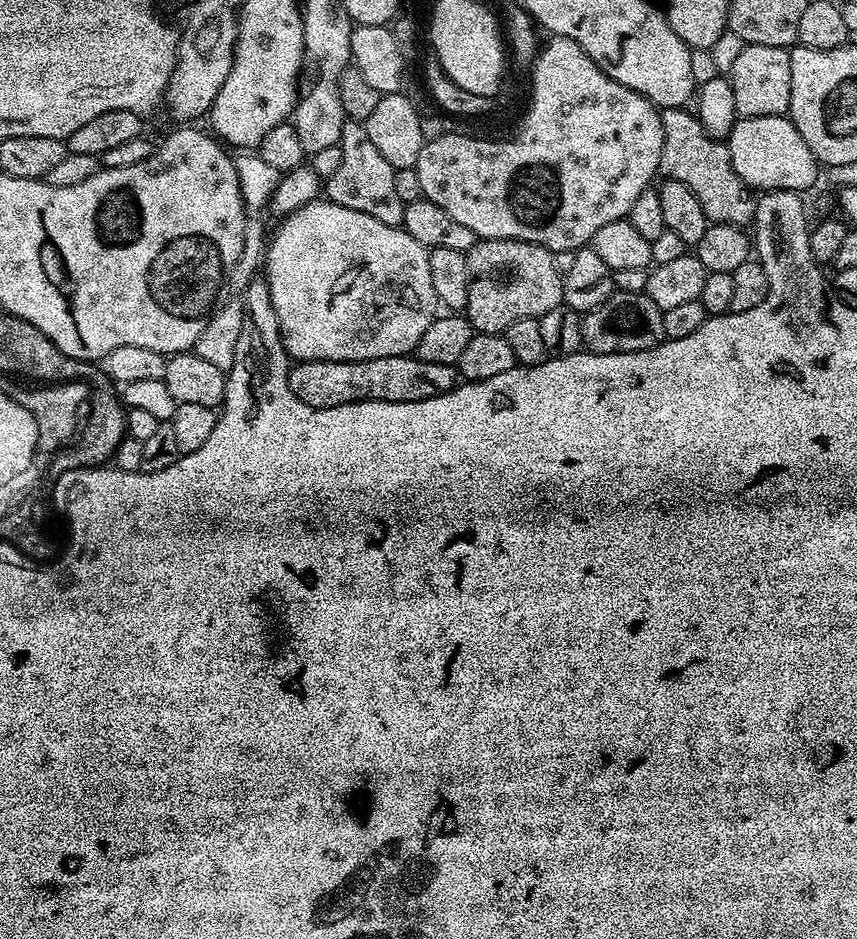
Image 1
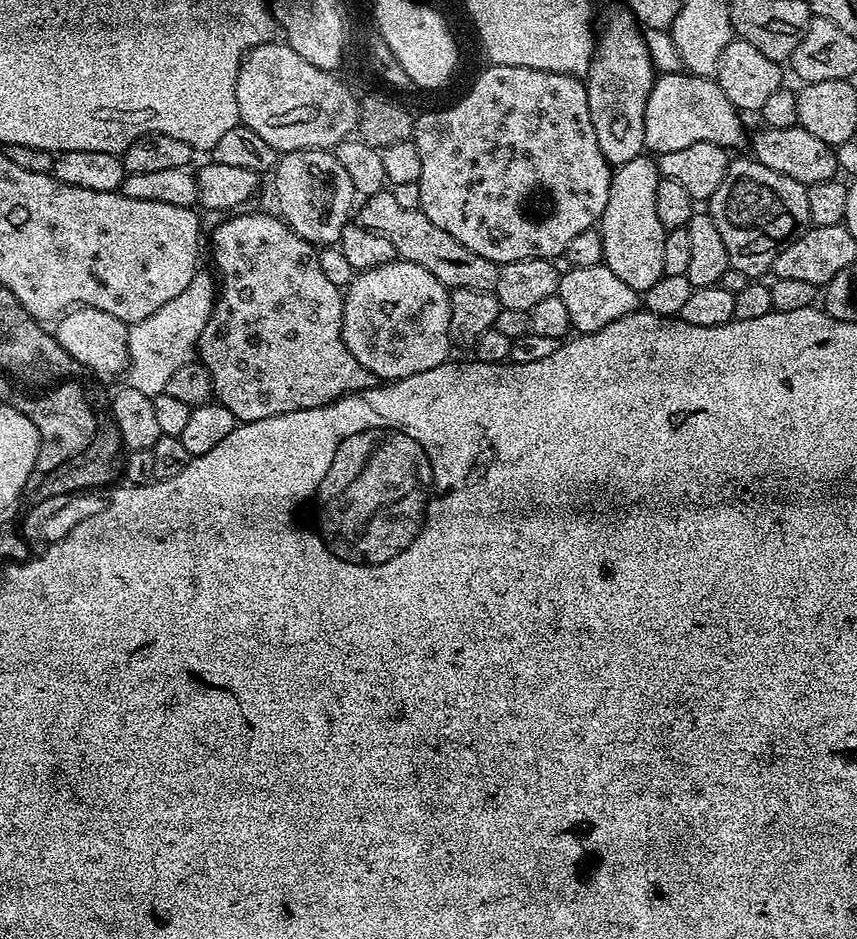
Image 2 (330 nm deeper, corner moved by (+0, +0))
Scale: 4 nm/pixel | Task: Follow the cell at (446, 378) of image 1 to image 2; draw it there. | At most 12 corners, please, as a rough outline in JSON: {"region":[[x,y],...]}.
{"region":[[279,215],[212,240],[198,360],[247,422],[377,387]]}

